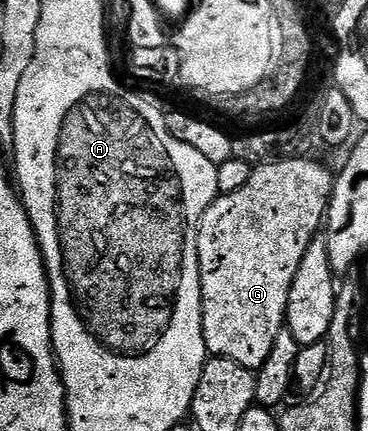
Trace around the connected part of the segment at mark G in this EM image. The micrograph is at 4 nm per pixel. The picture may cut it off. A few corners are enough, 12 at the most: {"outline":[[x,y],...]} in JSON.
{"outline":[[262,163],[198,229],[209,356],[259,369],[333,172]]}

